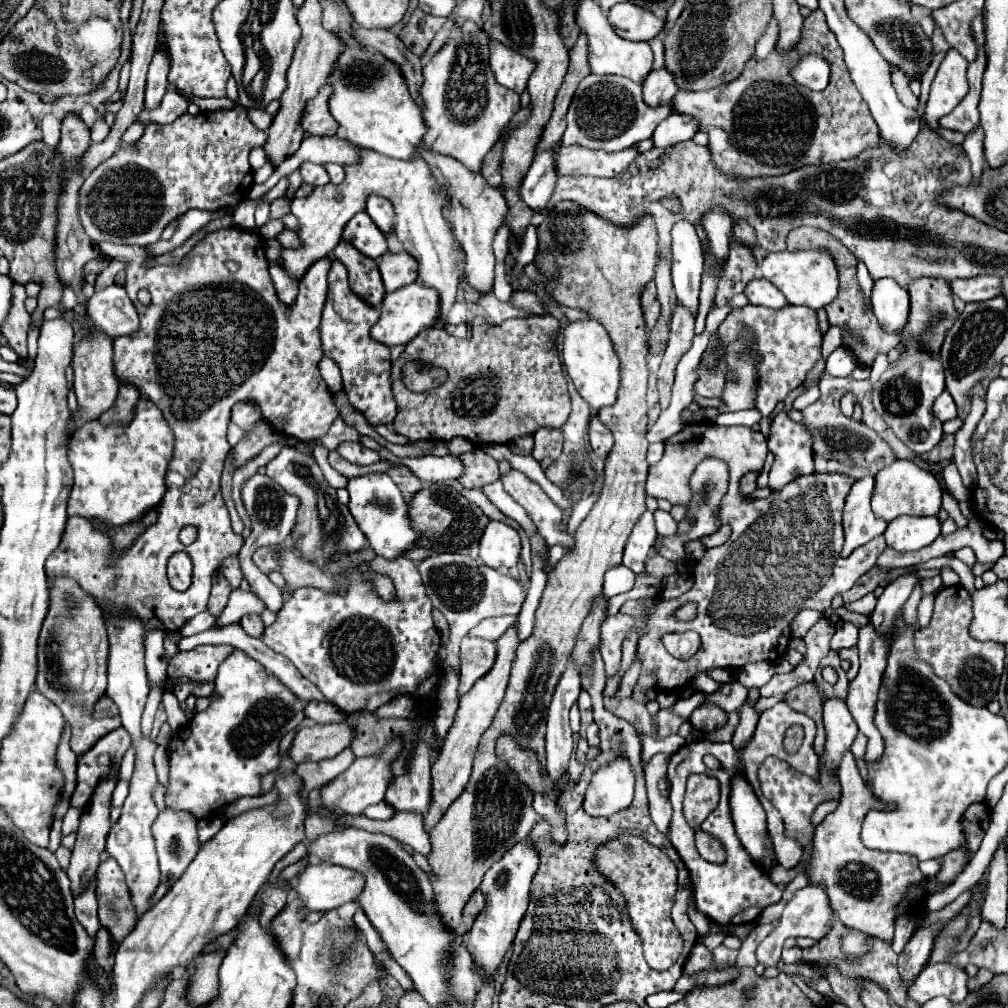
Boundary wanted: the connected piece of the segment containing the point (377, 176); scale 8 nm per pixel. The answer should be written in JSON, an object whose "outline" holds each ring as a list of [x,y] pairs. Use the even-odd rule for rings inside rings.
{"outline":[[[362,148],[362,158],[354,166],[344,166],[346,178],[342,184],[326,184],[318,186],[308,198],[296,198],[292,202],[292,214],[298,218],[298,248],[282,248],[280,252],[280,264],[288,270],[288,276],[292,276],[296,282],[302,280],[306,274],[306,268],[314,264],[316,260],[332,254],[334,246],[342,238],[342,228],[348,224],[348,220],[362,212],[366,208],[366,198],[374,192],[384,198],[388,198],[396,208],[396,236],[404,244],[404,250],[412,254],[420,264],[418,282],[430,288],[436,288],[440,292],[440,312],[442,318],[450,312],[458,288],[458,276],[462,272],[462,252],[458,244],[454,242],[454,234],[450,230],[450,224],[442,216],[442,208],[448,200],[446,194],[438,194],[438,184],[434,182],[428,164],[422,158],[416,158],[414,162],[394,160],[380,156],[372,150]]]}

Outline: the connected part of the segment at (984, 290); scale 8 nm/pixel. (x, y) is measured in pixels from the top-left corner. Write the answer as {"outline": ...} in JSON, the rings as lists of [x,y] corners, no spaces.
{"outline":[[[976,276],[968,280],[954,280],[952,292],[960,296],[964,302],[982,302],[1002,294],[1002,278],[1000,276]]]}

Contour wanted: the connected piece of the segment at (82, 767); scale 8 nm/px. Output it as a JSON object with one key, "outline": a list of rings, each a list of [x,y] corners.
{"outline":[[[124,728],[110,732],[100,738],[94,748],[78,758],[78,784],[72,794],[70,806],[84,808],[90,802],[90,796],[98,782],[108,776],[114,768],[118,768],[124,752],[130,748],[130,734]]]}

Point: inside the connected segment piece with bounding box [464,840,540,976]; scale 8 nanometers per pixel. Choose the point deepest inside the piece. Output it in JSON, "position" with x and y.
{"position":[506,885]}

